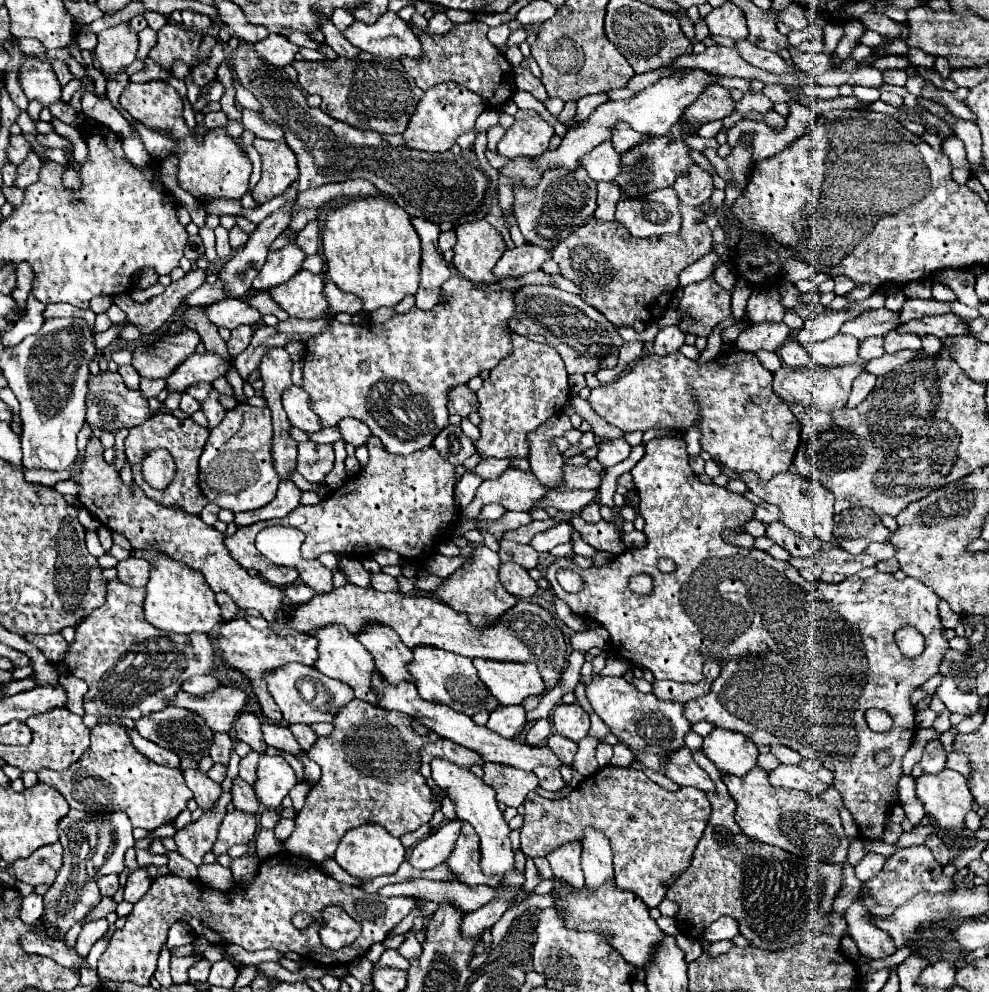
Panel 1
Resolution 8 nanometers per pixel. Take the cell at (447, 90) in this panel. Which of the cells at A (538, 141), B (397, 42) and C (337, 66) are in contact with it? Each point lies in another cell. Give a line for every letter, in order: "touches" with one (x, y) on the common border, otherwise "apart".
A: apart
B: apart
C: touches (412, 112)

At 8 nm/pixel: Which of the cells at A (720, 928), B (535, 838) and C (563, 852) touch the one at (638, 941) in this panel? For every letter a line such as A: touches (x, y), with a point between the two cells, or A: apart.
A: apart
B: touches (632, 893)
C: touches (568, 882)

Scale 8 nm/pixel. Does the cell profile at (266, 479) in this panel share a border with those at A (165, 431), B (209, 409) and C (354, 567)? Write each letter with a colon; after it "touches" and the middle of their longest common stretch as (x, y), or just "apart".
A: touches (198, 469)
B: touches (220, 422)
C: apart

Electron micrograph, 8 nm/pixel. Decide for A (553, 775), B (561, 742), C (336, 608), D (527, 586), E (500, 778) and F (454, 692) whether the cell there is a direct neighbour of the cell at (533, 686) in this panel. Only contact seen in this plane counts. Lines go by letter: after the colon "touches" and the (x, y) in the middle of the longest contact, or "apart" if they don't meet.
A: apart
B: apart
C: touches (517, 661)
D: apart
E: apart
F: touches (484, 683)

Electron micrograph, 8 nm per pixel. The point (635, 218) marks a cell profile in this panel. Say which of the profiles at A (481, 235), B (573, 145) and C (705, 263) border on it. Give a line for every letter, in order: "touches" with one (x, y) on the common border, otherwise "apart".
A: apart
B: apart
C: apart

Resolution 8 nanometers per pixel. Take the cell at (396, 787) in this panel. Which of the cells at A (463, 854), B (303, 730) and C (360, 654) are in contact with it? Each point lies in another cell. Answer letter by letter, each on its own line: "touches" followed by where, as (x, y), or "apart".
A: apart
B: touches (312, 744)
C: touches (367, 702)

